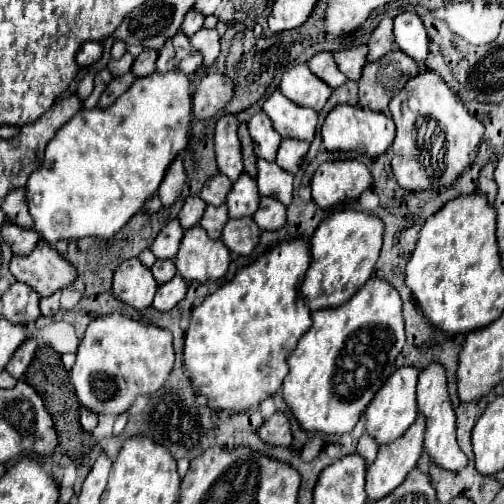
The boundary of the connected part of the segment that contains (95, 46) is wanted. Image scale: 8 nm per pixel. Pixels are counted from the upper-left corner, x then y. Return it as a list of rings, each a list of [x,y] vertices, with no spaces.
[[[84,42],[80,46],[80,50],[76,52],[76,62],[82,68],[88,68],[92,64],[96,64],[102,56],[102,44],[100,42]]]

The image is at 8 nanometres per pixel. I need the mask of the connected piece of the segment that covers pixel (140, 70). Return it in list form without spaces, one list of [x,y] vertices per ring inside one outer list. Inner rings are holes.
[[[144,50],[132,64],[132,72],[136,76],[150,76],[156,72],[156,58],[158,58],[158,50]]]

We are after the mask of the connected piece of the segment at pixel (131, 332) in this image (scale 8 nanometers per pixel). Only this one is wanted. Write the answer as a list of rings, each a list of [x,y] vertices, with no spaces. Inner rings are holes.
[[[114,312],[108,316],[98,316],[88,324],[86,334],[78,346],[76,364],[70,372],[70,380],[84,408],[96,414],[118,416],[132,406],[136,396],[154,394],[156,390],[160,390],[172,370],[172,364],[174,364],[174,348],[172,348],[172,334],[168,330],[152,324],[142,324],[120,312]]]

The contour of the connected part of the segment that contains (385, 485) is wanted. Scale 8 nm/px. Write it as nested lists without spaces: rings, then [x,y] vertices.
[[[420,414],[416,422],[394,442],[380,446],[378,458],[368,466],[366,472],[366,492],[368,500],[378,500],[396,490],[408,472],[416,468],[418,458],[424,452],[424,416]]]

